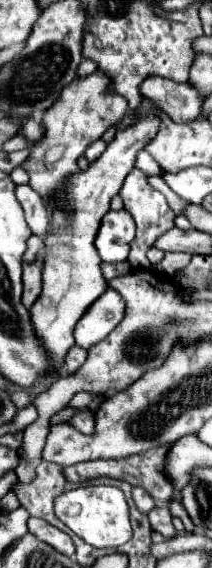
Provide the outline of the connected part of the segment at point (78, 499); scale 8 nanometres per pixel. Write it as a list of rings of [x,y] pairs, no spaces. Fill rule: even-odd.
[[[85,486],[67,490],[55,498],[55,514],[79,538],[95,548],[119,548],[131,538],[129,506],[125,494],[113,486]]]

